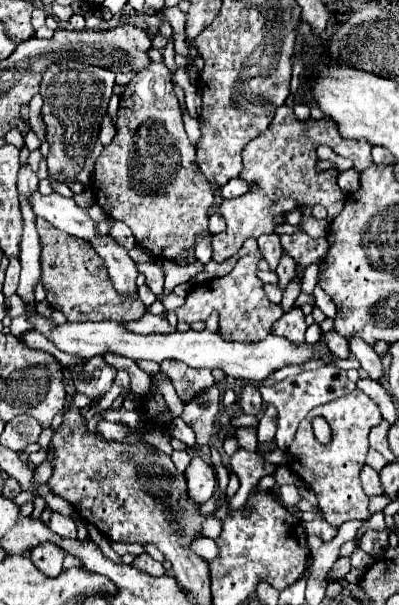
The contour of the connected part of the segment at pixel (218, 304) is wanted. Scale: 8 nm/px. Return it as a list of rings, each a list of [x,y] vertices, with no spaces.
[[[260,251],[250,253],[250,255],[242,257],[228,275],[206,281],[202,285],[190,289],[186,303],[180,309],[176,309],[178,321],[186,321],[186,323],[204,321],[212,311],[218,311],[220,313],[220,333],[224,339],[234,339],[240,343],[256,343],[256,341],[266,339],[272,331],[272,323],[284,315],[284,309],[280,305],[274,305],[268,301],[268,297],[262,289],[264,283],[256,277],[260,259],[262,259]]]

